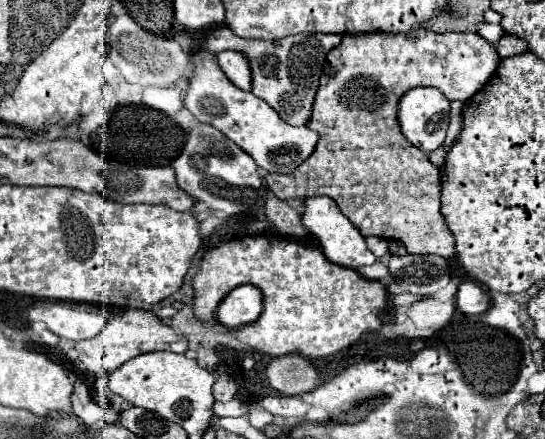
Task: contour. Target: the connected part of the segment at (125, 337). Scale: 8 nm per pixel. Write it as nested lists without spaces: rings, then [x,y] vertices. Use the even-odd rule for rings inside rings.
[[[130,309],[124,315],[116,315],[106,321],[104,329],[86,341],[78,341],[74,345],[78,351],[78,361],[82,367],[90,373],[106,373],[112,375],[120,365],[124,365],[128,359],[142,355],[146,351],[172,351],[172,353],[184,353],[188,349],[188,341],[184,335],[174,333],[172,327],[164,325],[154,313],[144,309]]]

